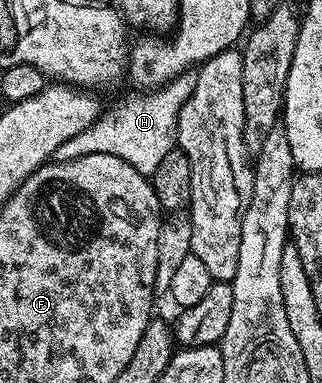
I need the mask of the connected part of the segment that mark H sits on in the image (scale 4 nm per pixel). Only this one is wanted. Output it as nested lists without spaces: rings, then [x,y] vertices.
[[[192,70],[182,72],[164,85],[141,91],[144,93],[126,98],[112,109],[105,109],[92,126],[61,143],[54,151],[53,159],[56,162],[74,161],[88,154],[112,154],[135,166],[147,178],[151,177],[161,159],[176,146],[178,114],[195,89],[196,76]]]

